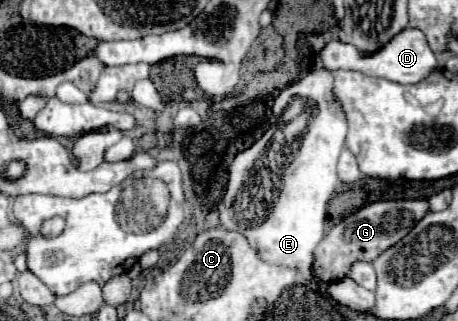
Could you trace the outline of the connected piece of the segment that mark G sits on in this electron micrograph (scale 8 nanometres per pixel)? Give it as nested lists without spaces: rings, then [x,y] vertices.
[[[401,199],[401,201],[377,201],[361,207],[349,217],[341,219],[319,243],[315,251],[315,275],[323,283],[337,281],[349,273],[351,263],[355,261],[373,261],[385,249],[401,241],[417,221],[425,217],[429,203],[425,199]]]

